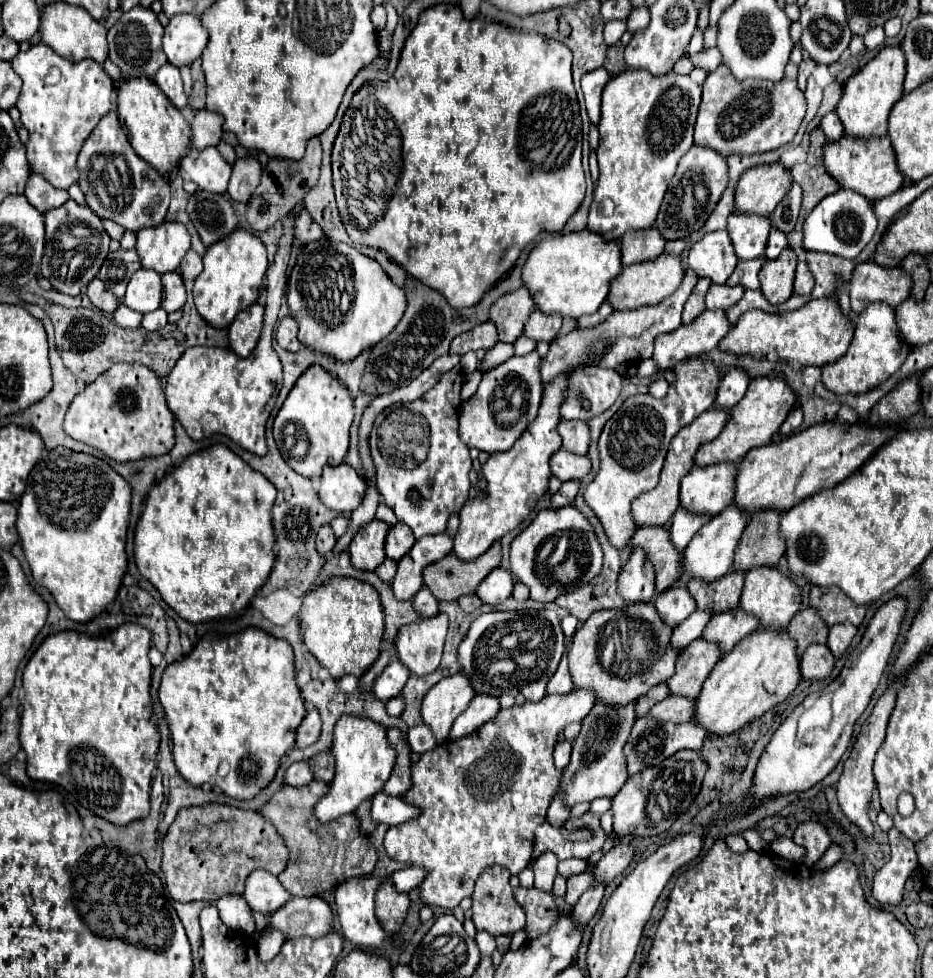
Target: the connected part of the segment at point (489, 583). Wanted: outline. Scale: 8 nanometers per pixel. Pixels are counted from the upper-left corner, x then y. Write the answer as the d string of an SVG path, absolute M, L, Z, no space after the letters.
M496 568L488 574L486 580L480 582L476 594L480 596L482 602L496 606L496 604L502 604L504 600L508 600L512 596L512 590L514 590L512 574L502 568Z

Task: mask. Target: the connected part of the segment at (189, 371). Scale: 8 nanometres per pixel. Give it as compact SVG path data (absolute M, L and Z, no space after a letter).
M290 212L282 220L282 236L278 240L278 248L272 264L266 272L266 322L262 330L262 338L256 350L248 358L238 358L232 350L224 348L204 348L194 346L182 354L166 382L166 404L184 426L186 434L192 440L210 438L214 434L228 436L240 448L262 456L266 454L266 420L274 408L274 394L282 386L282 364L270 344L272 328L276 324L276 316L280 310L280 300L284 296L286 286L286 266L290 260L290 248L294 244L294 212Z

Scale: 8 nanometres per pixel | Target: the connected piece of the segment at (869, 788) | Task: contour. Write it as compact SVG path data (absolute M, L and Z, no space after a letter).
M898 680L898 682L892 682L886 692L882 694L882 698L876 702L874 710L870 712L870 716L866 718L866 722L862 724L862 730L860 734L856 736L856 742L852 746L852 752L844 764L844 772L836 784L836 796L838 796L838 804L842 808L842 812L846 814L846 818L856 824L862 834L866 838L872 838L874 834L874 826L870 822L870 816L868 816L868 806L870 806L870 800L872 800L872 792L876 788L876 782L874 782L874 774L872 774L872 766L874 766L874 756L878 752L878 748L882 746L884 742L884 736L886 736L886 728L888 728L888 718L890 718L890 712L894 708L894 702L896 702L896 694L898 690L902 688L904 680Z

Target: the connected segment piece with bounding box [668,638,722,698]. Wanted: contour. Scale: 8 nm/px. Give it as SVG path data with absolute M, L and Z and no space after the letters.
M702 638L694 640L678 658L676 674L668 680L668 688L672 694L696 698L702 690L704 680L722 658L718 644L706 642Z

